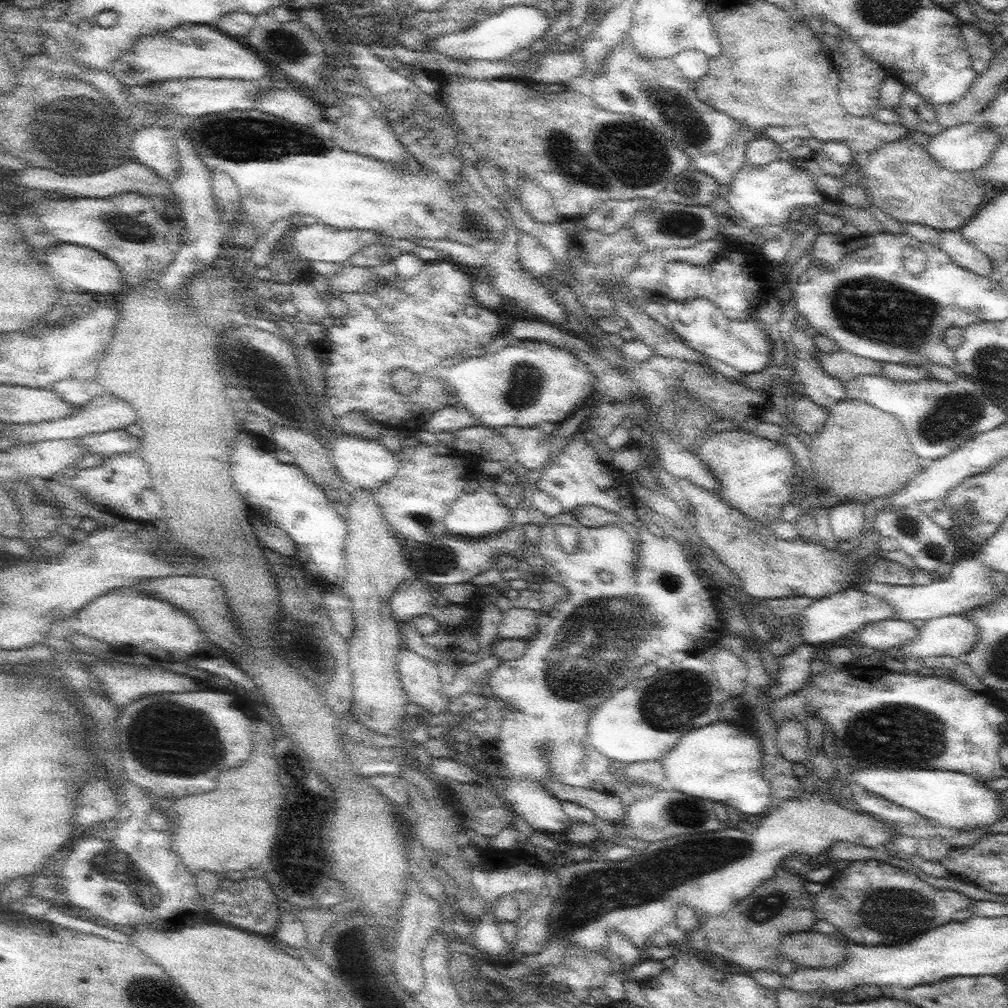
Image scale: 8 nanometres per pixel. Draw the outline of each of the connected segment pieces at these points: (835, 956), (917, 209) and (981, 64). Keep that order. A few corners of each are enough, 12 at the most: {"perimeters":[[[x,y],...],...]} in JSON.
{"perimeters":[[[813,929],[784,938],[778,954],[804,967],[840,966],[846,946]],[[910,136],[870,153],[863,186],[903,224],[964,228],[989,199]],[[962,23],[974,70],[986,72],[994,58],[988,34]]]}

